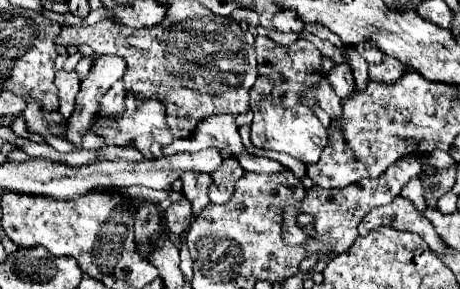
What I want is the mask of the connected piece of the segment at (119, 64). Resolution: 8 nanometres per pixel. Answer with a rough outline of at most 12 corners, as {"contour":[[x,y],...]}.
{"contour":[[114,55],[96,57],[80,81],[66,139],[80,143],[100,97],[126,71]]}

